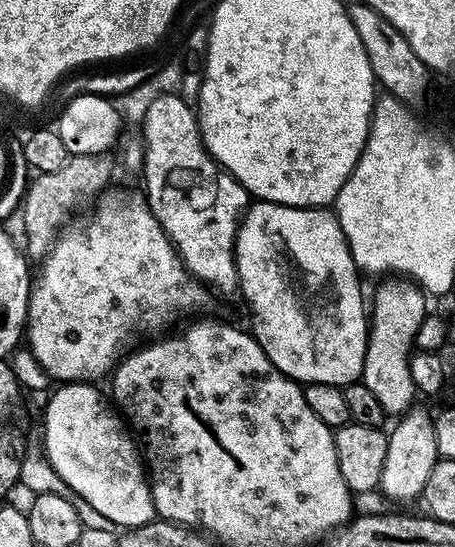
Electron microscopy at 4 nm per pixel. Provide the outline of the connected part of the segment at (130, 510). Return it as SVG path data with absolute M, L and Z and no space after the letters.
M69 382L53 392L52 399L44 410L42 435L45 456L65 484L82 500L86 500L95 511L102 512L108 520L112 520L117 528L141 526L157 517L146 463L129 427L106 397L105 391L103 394L92 386L95 385L88 382Z

